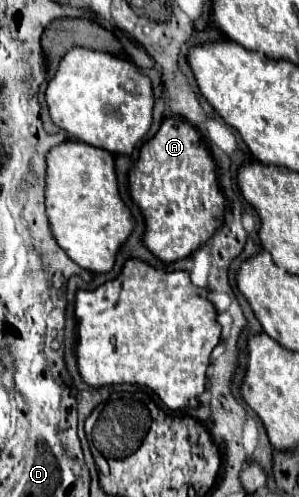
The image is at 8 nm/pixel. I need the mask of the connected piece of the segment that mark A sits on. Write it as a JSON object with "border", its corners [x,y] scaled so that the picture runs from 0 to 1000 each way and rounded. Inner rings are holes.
{"border":[[[555,239],[535,264],[482,288],[462,328],[428,348],[428,376],[441,404],[468,416],[488,441],[475,489],[522,521],[555,533],[635,517],[642,505],[676,497],[749,445],[749,392],[722,364],[716,324],[669,280],[669,268],[615,239]]]}

